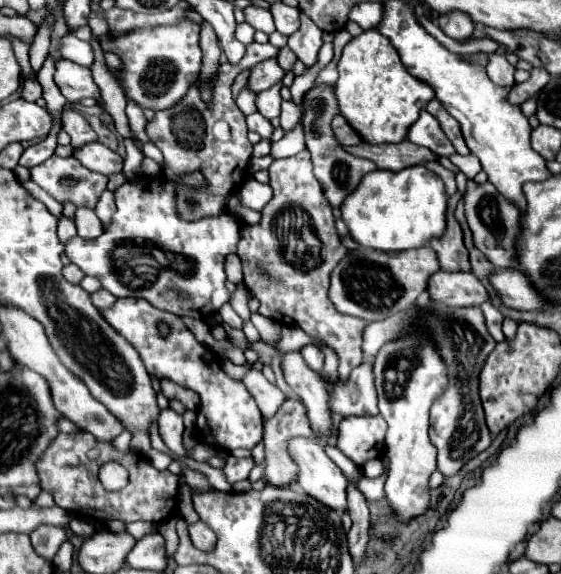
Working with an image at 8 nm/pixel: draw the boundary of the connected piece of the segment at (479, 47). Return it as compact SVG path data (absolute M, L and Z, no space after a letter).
M419 17L419 21L421 21L421 25L431 33L431 35L435 35L437 37L437 41L441 43L441 45L445 45L449 51L453 51L453 53L457 53L457 55L473 55L473 53L493 53L493 51L497 51L499 49L499 43L497 41L493 41L493 39L469 39L469 41L455 41L455 39L451 39L451 37L447 37L435 23L431 23L429 19L425 19L425 17Z

